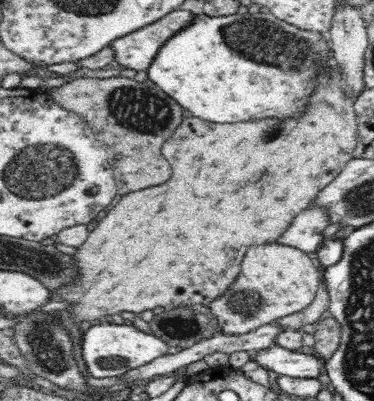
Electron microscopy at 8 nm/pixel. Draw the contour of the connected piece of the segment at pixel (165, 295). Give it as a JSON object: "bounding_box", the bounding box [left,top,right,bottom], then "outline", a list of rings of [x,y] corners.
{"bounding_box":[51,33,357,321],"outline":[[[321,33],[323,36],[325,36],[325,40],[327,40],[327,44],[329,44],[329,55],[328,58],[314,58],[313,65],[316,65],[316,74],[315,77],[315,87],[313,87],[313,91],[311,91],[311,95],[309,95],[309,99],[307,99],[307,103],[303,105],[303,111],[301,113],[297,113],[297,115],[291,115],[291,117],[285,117],[285,119],[277,119],[277,117],[265,117],[265,119],[255,119],[255,121],[245,121],[245,123],[227,123],[227,125],[221,125],[221,123],[207,123],[207,121],[203,121],[203,119],[193,119],[193,117],[189,117],[189,119],[185,119],[183,123],[179,123],[179,127],[175,127],[175,131],[165,139],[165,143],[163,143],[163,147],[161,147],[161,151],[163,151],[163,155],[169,159],[169,163],[171,163],[171,167],[173,167],[173,175],[171,175],[171,179],[169,181],[165,181],[165,183],[161,183],[161,185],[157,185],[157,187],[147,187],[147,189],[143,189],[143,191],[131,191],[131,193],[127,193],[127,195],[123,195],[121,197],[121,201],[117,203],[117,205],[113,205],[113,209],[103,217],[99,221],[99,225],[95,227],[95,231],[91,231],[89,233],[87,241],[81,247],[78,247],[78,252],[73,255],[73,258],[75,258],[75,262],[77,262],[77,266],[79,266],[79,272],[81,272],[81,275],[79,277],[83,277],[83,281],[79,283],[73,283],[73,285],[69,285],[69,287],[65,287],[63,291],[59,291],[59,293],[53,293],[51,295],[51,299],[55,298],[55,300],[64,299],[67,302],[72,302],[78,304],[77,306],[67,309],[70,311],[73,311],[75,314],[75,317],[77,318],[77,321],[92,321],[93,319],[99,319],[99,317],[103,317],[103,319],[107,319],[107,317],[111,317],[111,315],[117,315],[119,311],[133,311],[133,313],[142,313],[143,311],[149,311],[155,309],[155,307],[179,307],[179,305],[190,305],[190,304],[204,304],[206,306],[209,306],[211,303],[214,303],[214,301],[217,301],[217,299],[221,299],[223,295],[227,291],[229,291],[229,287],[235,283],[235,279],[237,279],[238,275],[240,274],[241,268],[241,259],[243,259],[243,255],[247,253],[247,249],[249,247],[253,247],[253,245],[271,245],[277,237],[279,237],[279,234],[282,233],[282,231],[285,231],[287,227],[289,227],[289,224],[301,211],[308,209],[310,207],[310,203],[312,202],[312,199],[316,196],[316,193],[323,189],[328,183],[331,183],[341,171],[343,171],[343,168],[347,165],[347,162],[350,159],[354,158],[354,147],[357,142],[357,133],[356,133],[356,127],[357,127],[357,116],[356,111],[354,110],[354,104],[356,101],[356,97],[353,96],[353,94],[347,94],[347,90],[345,90],[345,85],[347,85],[347,80],[343,78],[343,72],[341,72],[341,64],[336,61],[335,57],[333,57],[332,50],[330,49],[330,43],[329,39],[327,38],[327,34]]]}

